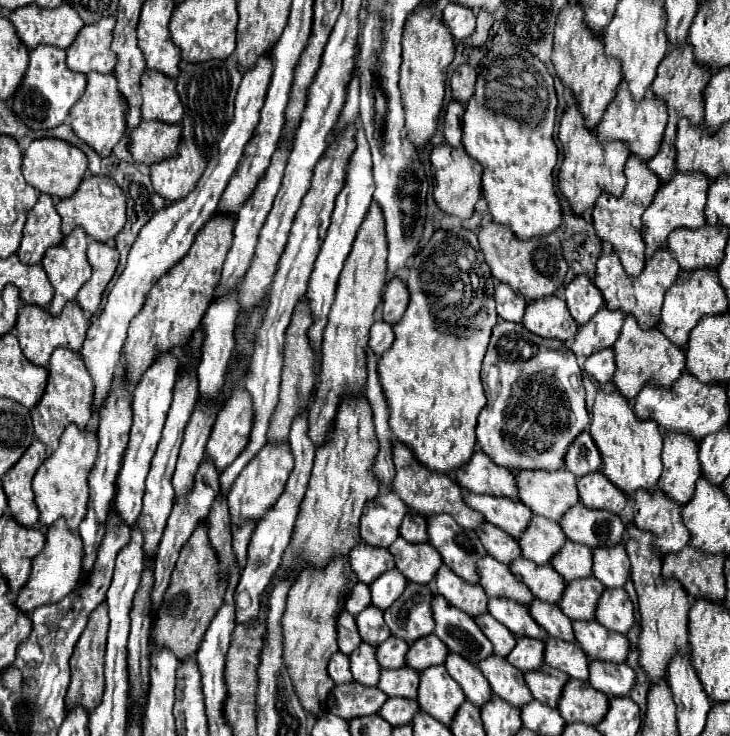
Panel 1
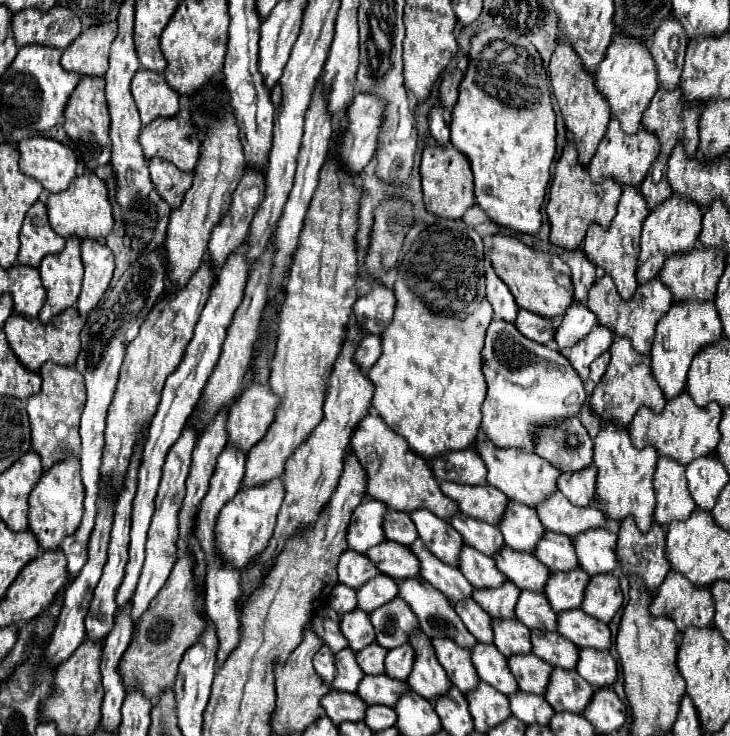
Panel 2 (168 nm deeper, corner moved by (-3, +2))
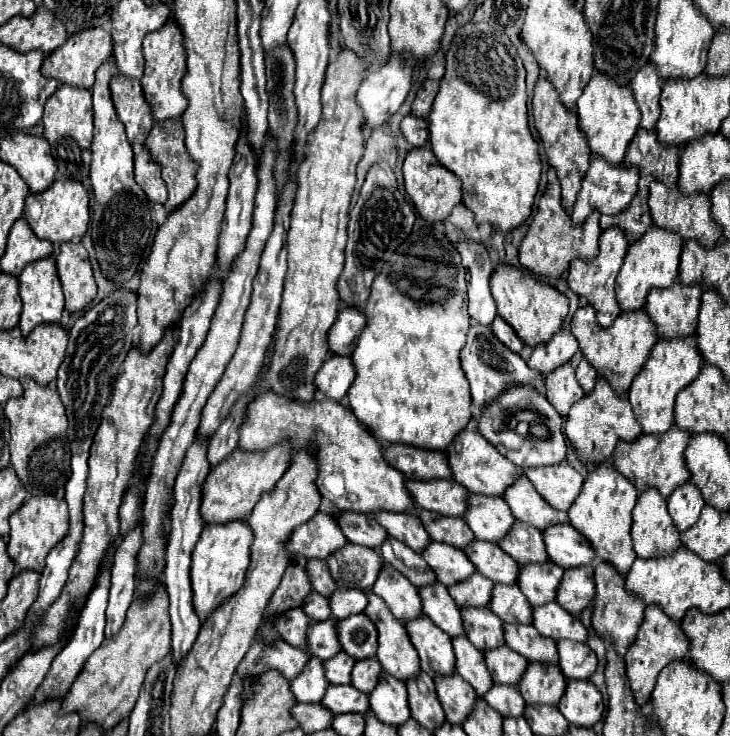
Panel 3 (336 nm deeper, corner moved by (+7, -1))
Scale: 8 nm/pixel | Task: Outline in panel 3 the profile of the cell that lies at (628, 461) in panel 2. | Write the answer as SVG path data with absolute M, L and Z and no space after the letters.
M610 462L594 464L586 478L580 496L574 500L572 508L568 510L572 526L582 532L590 544L594 544L596 554L602 560L612 562L620 572L628 572L632 562L636 560L634 544L632 544L632 508L638 500L638 488L632 480L622 476Z

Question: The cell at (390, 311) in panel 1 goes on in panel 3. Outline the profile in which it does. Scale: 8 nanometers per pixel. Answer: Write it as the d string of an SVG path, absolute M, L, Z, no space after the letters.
M344 306L338 314L338 320L334 322L330 336L328 336L328 346L334 354L352 354L356 344L358 344L358 336L366 326L366 316L360 308L352 308L352 306Z

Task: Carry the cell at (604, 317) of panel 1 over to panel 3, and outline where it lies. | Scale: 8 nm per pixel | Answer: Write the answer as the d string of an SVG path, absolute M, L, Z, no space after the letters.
M568 360L566 364L558 366L554 372L546 378L546 398L552 402L552 406L566 416L570 406L584 396L584 390L576 382L576 366Z

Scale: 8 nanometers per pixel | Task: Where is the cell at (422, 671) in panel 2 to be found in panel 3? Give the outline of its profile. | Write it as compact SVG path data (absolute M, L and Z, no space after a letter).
M368 592L368 608L364 614L376 620L380 632L376 658L380 660L382 668L402 682L414 680L420 674L420 660L416 656L414 644L408 638L404 622L396 620L384 600L380 600L380 596L374 592Z

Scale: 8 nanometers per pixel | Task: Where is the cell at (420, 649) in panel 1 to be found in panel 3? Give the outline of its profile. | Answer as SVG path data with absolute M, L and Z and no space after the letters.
M368 658L368 660L358 660L354 670L352 670L352 686L360 688L362 692L372 692L378 684L380 674L384 672L380 660Z

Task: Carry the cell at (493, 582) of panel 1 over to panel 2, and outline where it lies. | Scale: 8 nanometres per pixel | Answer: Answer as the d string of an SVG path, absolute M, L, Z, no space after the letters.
M466 545L462 549L462 553L458 555L458 569L470 581L470 585L476 589L498 587L506 581L506 575L496 569L492 557L486 557L484 553L478 553Z

